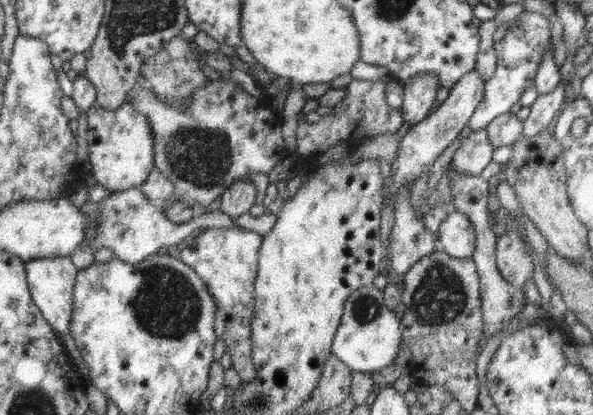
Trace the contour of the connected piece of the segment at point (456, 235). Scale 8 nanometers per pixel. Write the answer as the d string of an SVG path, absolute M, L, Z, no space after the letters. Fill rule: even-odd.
M449 211L437 231L440 250L458 259L471 258L475 250L476 233L466 214Z

